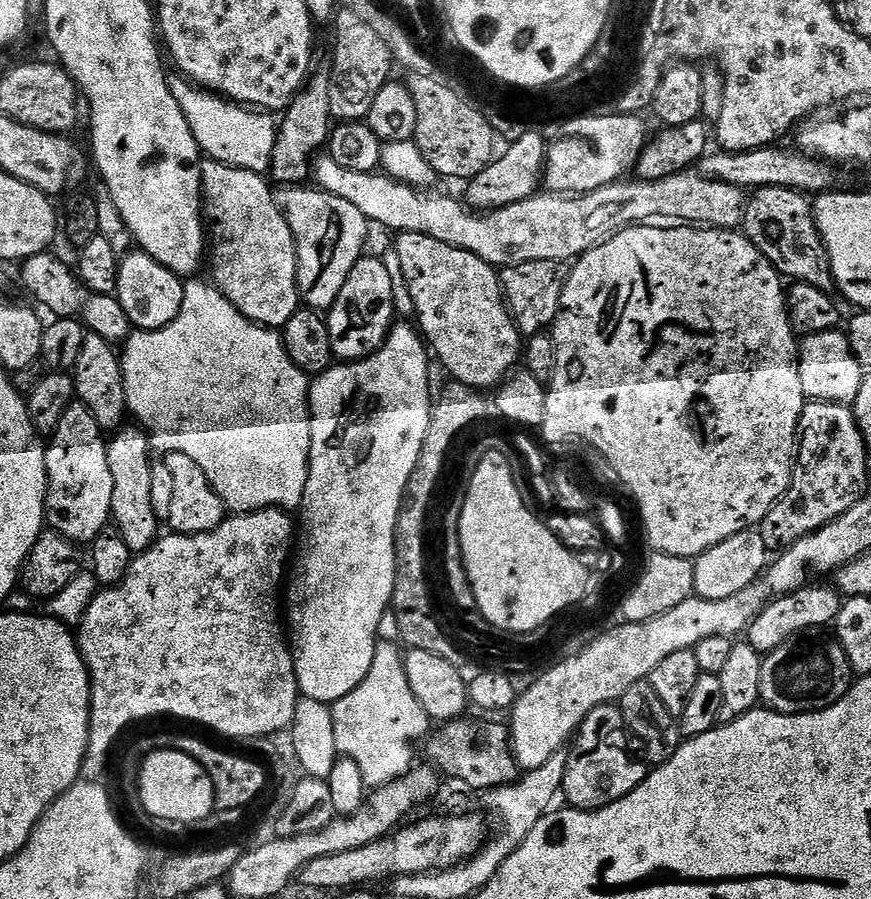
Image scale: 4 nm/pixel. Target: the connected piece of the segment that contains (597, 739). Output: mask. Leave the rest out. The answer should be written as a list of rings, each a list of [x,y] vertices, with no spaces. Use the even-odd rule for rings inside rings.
[[[615,703],[603,704],[593,710],[580,724],[580,729],[574,733],[574,739],[567,749],[568,761],[566,762],[566,774],[562,796],[571,807],[579,808],[586,812],[592,812],[595,808],[605,808],[608,804],[618,802],[626,794],[630,794],[645,780],[650,771],[649,765],[643,759],[634,757],[628,753],[628,740],[624,719],[619,707]]]

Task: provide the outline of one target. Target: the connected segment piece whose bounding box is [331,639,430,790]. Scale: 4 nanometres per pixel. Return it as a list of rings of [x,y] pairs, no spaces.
[[[384,639],[376,645],[374,662],[370,662],[366,678],[350,694],[331,705],[331,709],[337,753],[358,764],[365,784],[372,790],[405,776],[414,764],[412,743],[423,741],[430,732],[426,710],[410,690],[401,645]]]

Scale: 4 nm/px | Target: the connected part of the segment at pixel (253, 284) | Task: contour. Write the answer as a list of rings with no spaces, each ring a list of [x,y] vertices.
[[[205,159],[200,165],[204,187],[202,216],[210,241],[211,279],[215,287],[247,320],[280,330],[302,308],[296,277],[296,243],[276,204],[273,185],[264,179],[261,173]]]

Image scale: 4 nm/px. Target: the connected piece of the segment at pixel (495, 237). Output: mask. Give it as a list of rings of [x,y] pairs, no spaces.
[[[320,154],[315,157],[314,163],[310,168],[310,176],[314,181],[315,187],[321,192],[329,192],[334,194],[338,198],[346,198],[346,202],[352,203],[353,206],[358,206],[358,210],[362,210],[362,214],[373,225],[381,224],[384,228],[389,228],[392,234],[399,234],[401,232],[413,232],[414,234],[426,234],[430,238],[438,238],[438,242],[446,242],[450,246],[458,246],[459,248],[465,248],[470,250],[470,254],[478,254],[478,258],[482,258],[487,264],[493,266],[507,266],[510,264],[521,264],[522,262],[546,262],[547,260],[558,260],[561,262],[572,262],[577,258],[586,255],[589,252],[591,246],[588,244],[588,240],[596,240],[603,242],[610,236],[615,236],[616,233],[622,231],[624,228],[651,228],[659,225],[661,222],[679,222],[684,226],[707,226],[710,228],[718,228],[721,230],[736,230],[741,227],[744,218],[744,205],[746,203],[745,189],[740,188],[737,185],[730,182],[722,182],[721,180],[711,180],[709,176],[700,175],[696,170],[685,170],[682,172],[675,172],[673,176],[667,176],[661,180],[641,180],[639,178],[621,179],[615,184],[607,184],[602,186],[598,190],[593,192],[577,192],[575,194],[565,194],[562,192],[550,192],[547,190],[541,191],[535,196],[526,198],[522,202],[514,202],[510,206],[505,208],[498,208],[492,211],[476,211],[469,210],[463,203],[460,204],[452,196],[427,196],[427,191],[421,190],[419,187],[411,184],[401,184],[397,181],[391,180],[386,175],[381,174],[379,171],[375,172],[359,172],[358,170],[346,170],[346,166],[338,166],[338,162],[334,162],[334,158],[327,154]]]

